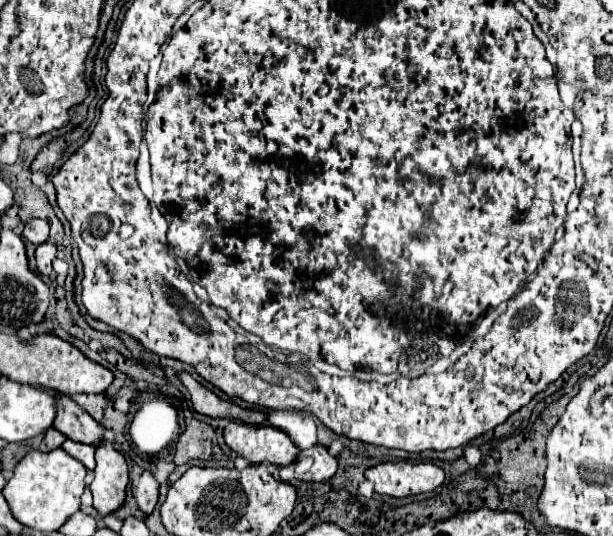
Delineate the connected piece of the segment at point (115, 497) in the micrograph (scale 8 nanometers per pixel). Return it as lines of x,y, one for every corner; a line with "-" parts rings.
110,440
96,446
96,470
90,490
94,494
94,508
98,514
114,512
122,506
128,484
128,464

